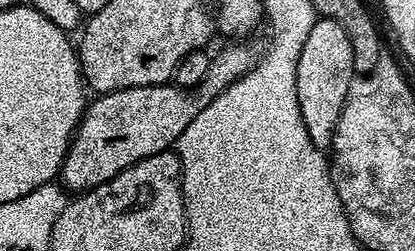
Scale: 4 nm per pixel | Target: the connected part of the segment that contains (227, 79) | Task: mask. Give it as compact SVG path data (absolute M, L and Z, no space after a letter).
M245 40L234 42L237 43L223 47L221 55L210 61L207 76L192 89L166 84L97 94L94 102L92 99L86 105L85 116L69 144L69 155L61 165L59 178L64 189L69 192L93 190L99 184L119 176L119 172L131 168L139 160L147 160L147 156L155 156L176 144L183 128L187 128L187 124L191 124L191 120L195 120L195 116L199 116L199 112L207 108L219 92L235 84L235 80L247 76L247 72L257 65L259 54Z

